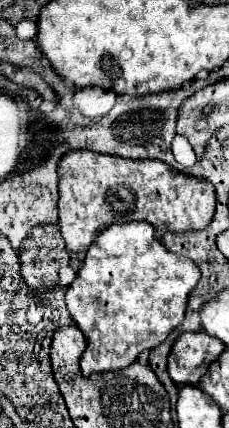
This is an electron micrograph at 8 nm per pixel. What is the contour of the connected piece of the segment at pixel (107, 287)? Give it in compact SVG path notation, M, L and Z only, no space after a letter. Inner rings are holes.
M118 223L102 231L66 291L68 311L88 339L88 347L80 359L82 375L124 369L142 351L158 347L182 323L188 295L198 279L198 267L156 241L150 223Z

